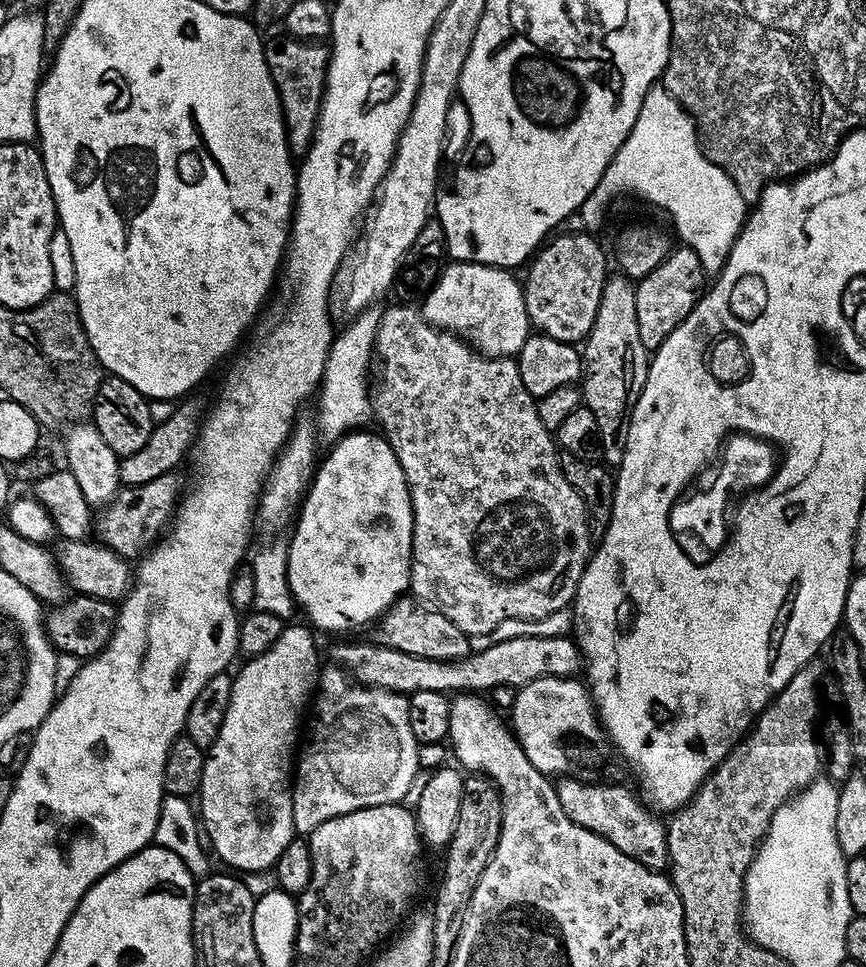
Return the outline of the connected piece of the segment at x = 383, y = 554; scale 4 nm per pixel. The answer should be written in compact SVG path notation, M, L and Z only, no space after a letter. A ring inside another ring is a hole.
M357 430L348 432L341 440L337 440L335 445L329 447L328 457L319 461L314 475L306 489L302 503L298 508L298 515L295 517L294 525L296 529L292 532L292 541L287 541L288 549L288 585L292 591L293 601L297 605L304 607L304 612L308 615L307 623L313 629L321 628L324 632L348 632L351 628L360 628L363 624L375 625L389 607L396 600L403 597L409 591L412 578L412 499L408 483L404 477L402 466L390 446L390 442L385 440L379 431Z

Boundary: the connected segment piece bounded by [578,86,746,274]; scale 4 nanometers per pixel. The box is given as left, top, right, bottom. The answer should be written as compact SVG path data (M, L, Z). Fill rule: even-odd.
M663 86L652 87L646 98L642 98L642 110L638 110L638 118L634 118L634 126L626 142L622 142L618 154L614 154L610 166L606 166L598 186L594 186L586 202L582 202L578 219L585 225L581 225L589 233L599 233L599 228L604 224L604 215L608 212L608 203L615 196L624 196L627 192L633 192L634 195L665 208L672 215L672 220L676 223L674 232L679 243L698 254L698 262L702 262L705 273L718 274L723 270L726 258L744 225L746 205L742 194L738 194L738 186L734 186L730 174L714 162L710 162L710 158L704 153L692 115Z

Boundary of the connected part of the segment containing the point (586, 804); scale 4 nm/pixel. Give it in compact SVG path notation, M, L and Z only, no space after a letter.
M561 776L555 781L558 802L566 810L566 818L610 842L622 854L642 862L642 866L664 870L668 862L668 830L665 821L653 812L635 791L620 784L604 784Z

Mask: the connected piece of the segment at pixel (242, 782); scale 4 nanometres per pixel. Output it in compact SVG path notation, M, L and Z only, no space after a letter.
M301 624L293 628L292 625L284 627L282 634L278 634L278 642L274 642L270 650L251 657L241 666L240 673L235 673L222 730L206 752L198 793L198 816L211 851L216 851L229 864L229 869L240 874L264 872L267 868L269 871L296 832L292 805L294 757L302 736L300 719L303 716L305 719L322 667L320 656L316 653L316 640L312 637L313 629Z

